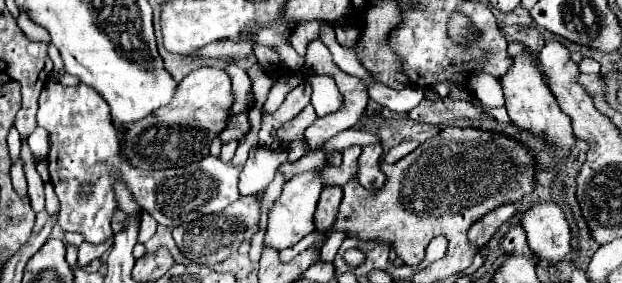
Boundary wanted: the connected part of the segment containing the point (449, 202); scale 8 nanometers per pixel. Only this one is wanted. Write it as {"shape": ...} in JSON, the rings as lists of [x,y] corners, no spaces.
{"shape":[[[458,127],[440,131],[394,165],[384,163],[384,173],[388,181],[378,191],[364,189],[352,177],[342,187],[344,197],[336,223],[326,231],[310,233],[296,247],[280,253],[280,261],[286,263],[306,249],[320,251],[332,231],[344,231],[346,237],[362,241],[384,241],[409,266],[424,259],[429,242],[438,235],[448,239],[450,255],[468,253],[474,257],[476,249],[466,239],[468,227],[498,205],[514,203],[534,189],[534,161],[524,145],[506,135]]]}

